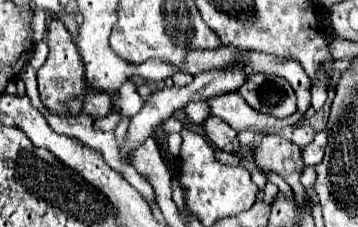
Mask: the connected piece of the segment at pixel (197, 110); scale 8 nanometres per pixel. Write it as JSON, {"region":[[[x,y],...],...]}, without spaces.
{"region":[[[200,100],[200,102],[190,102],[186,108],[184,108],[186,116],[190,114],[190,120],[194,124],[202,124],[204,118],[210,116],[210,110],[208,110],[208,100]]]}

